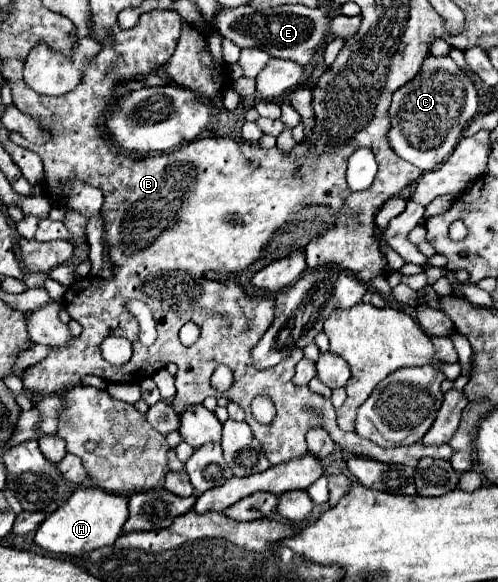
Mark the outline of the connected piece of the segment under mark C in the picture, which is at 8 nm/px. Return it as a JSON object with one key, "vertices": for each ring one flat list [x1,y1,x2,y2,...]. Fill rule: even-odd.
{"vertices":[[448,55,446,57,426,57,418,75,402,85,390,105,390,129,388,143,392,151,420,167,422,171,432,171,442,165,448,155,452,155,456,143,462,139,462,131,474,119,478,111,478,91,470,75,460,69]]}

